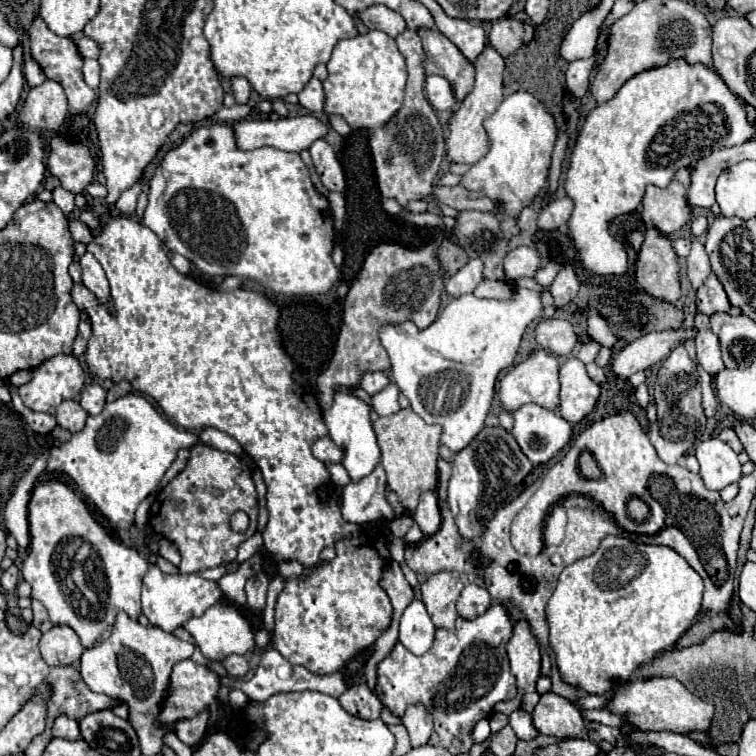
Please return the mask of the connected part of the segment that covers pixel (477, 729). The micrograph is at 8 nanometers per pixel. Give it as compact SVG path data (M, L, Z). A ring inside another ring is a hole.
M480 720L480 722L474 726L472 738L474 738L476 742L484 742L488 736L490 736L490 724L488 724L488 720Z

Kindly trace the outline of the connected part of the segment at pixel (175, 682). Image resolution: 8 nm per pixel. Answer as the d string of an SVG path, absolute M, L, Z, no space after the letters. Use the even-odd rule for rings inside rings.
M180 660L174 664L174 670L170 674L170 682L168 682L168 696L162 700L160 710L158 710L158 720L172 726L172 722L184 720L184 718L192 718L196 714L200 714L204 708L208 708L210 704L216 702L218 698L218 690L220 690L220 682L218 682L218 674L208 670L202 664L196 664L192 660Z

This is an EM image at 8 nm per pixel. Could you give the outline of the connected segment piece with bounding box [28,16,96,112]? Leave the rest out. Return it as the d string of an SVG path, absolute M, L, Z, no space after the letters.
M36 16L28 28L28 42L30 42L30 52L32 52L32 58L40 64L40 68L44 70L46 78L50 80L56 80L64 86L64 92L68 96L68 104L70 104L70 112L86 112L90 108L90 104L94 102L96 98L96 92L84 82L84 74L82 74L82 64L84 64L84 58L80 56L78 52L78 46L74 44L72 38L68 36L58 36L54 32L48 30L46 22Z

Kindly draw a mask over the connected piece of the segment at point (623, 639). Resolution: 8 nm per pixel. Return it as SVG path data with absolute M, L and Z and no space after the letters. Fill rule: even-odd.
M606 536L598 550L566 566L558 586L546 606L550 626L550 646L556 652L558 668L564 682L574 684L590 694L612 690L610 678L630 680L642 664L664 650L676 646L680 636L696 622L702 606L704 582L700 574L672 548L640 544L626 536Z

